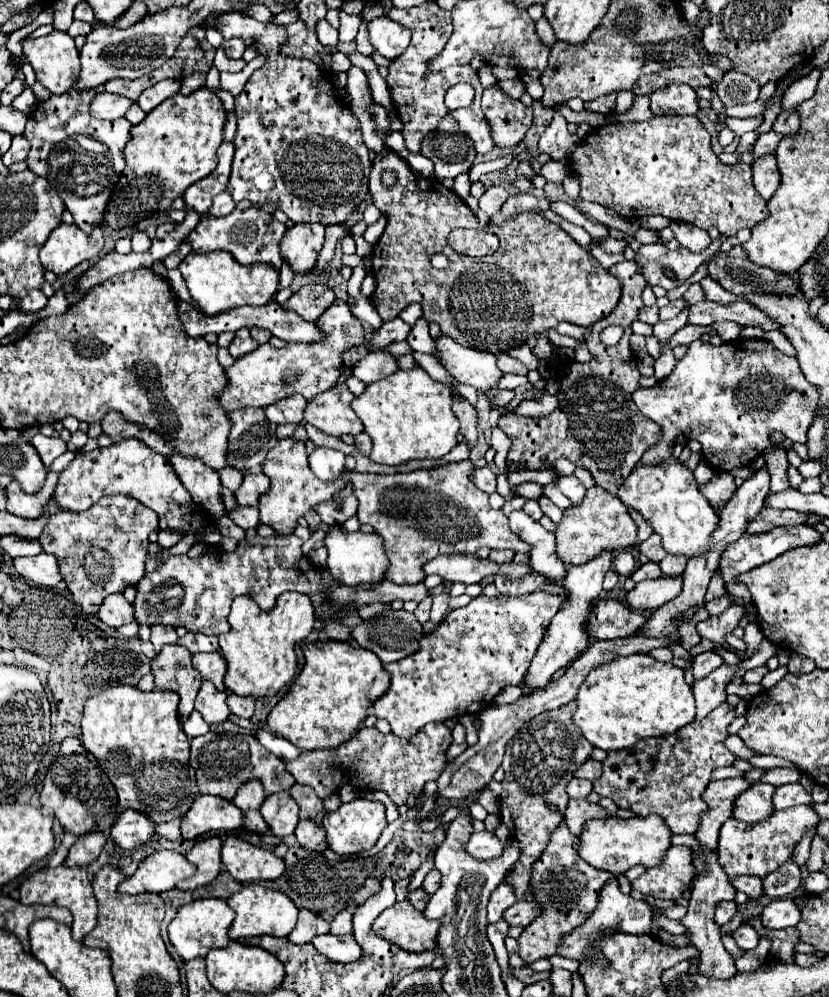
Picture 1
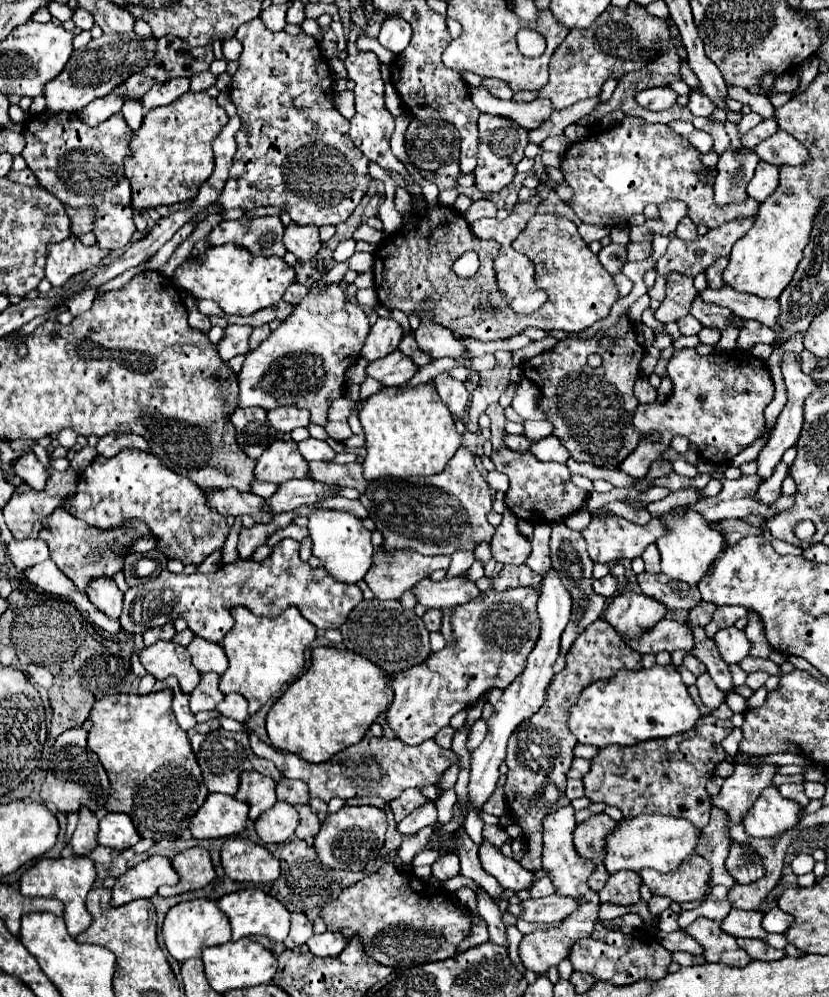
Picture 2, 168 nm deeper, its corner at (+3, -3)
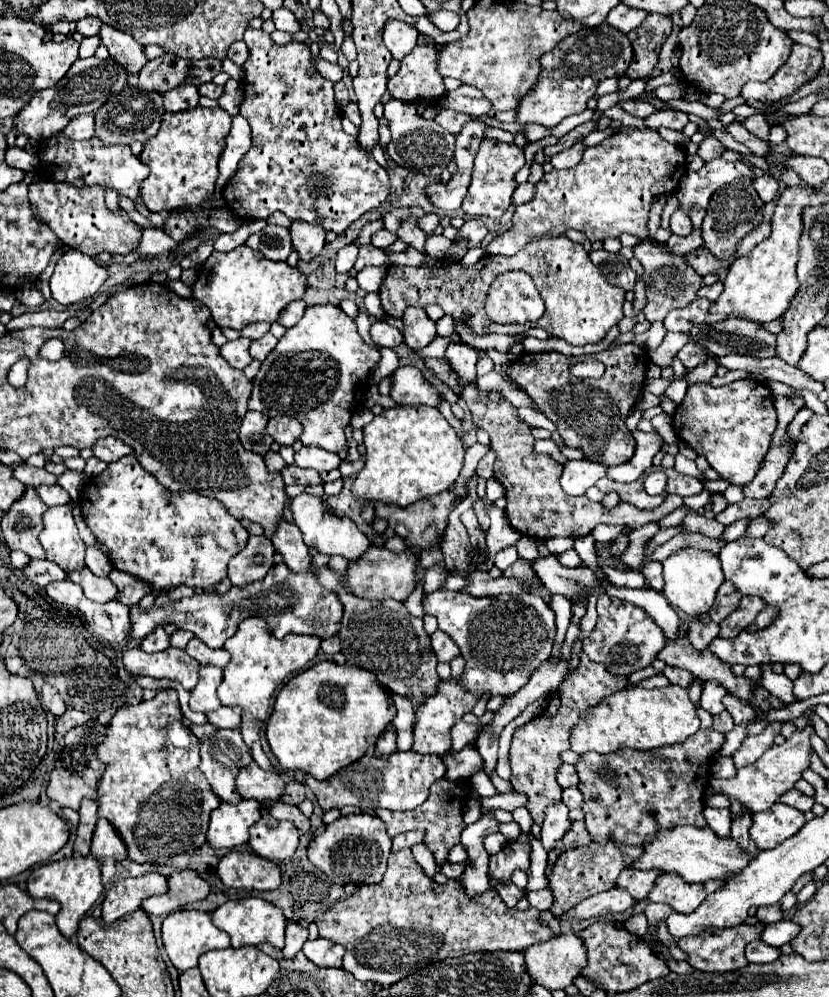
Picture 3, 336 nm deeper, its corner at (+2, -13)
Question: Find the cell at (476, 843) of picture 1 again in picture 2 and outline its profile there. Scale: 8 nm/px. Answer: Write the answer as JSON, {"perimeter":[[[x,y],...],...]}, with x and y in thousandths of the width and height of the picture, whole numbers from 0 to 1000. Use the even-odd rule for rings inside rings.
{"perimeter":[[[589,844],[581,846],[577,852],[577,860],[581,872],[589,874],[593,880],[598,880],[608,892],[618,892],[620,896],[625,896],[627,892],[639,892],[644,878],[632,870],[627,870],[627,866],[620,864],[618,860],[610,860],[593,846]]]}

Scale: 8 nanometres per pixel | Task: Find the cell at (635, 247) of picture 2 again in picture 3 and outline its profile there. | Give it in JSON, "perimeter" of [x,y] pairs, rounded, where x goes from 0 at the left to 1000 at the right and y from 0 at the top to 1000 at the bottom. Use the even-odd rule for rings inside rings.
{"perimeter":[[[836,230],[831,236],[826,238],[819,238],[819,236],[809,236],[809,240],[805,242],[807,248],[817,254],[831,254],[831,252],[838,252],[838,248],[843,248],[848,242],[846,242],[846,232],[843,230]]]}

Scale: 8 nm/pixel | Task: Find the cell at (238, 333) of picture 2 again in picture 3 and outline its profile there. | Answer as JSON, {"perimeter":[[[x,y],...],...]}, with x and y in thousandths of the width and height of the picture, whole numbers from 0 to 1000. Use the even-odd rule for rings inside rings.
{"perimeter":[[[288,338],[283,342],[274,342],[267,348],[267,358],[283,370],[296,370],[303,364],[303,356],[300,356],[300,340]]]}

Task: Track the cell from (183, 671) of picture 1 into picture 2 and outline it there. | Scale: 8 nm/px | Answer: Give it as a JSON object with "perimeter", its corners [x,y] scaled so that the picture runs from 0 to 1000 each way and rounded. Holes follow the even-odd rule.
{"perimeter":[[[191,643],[183,649],[171,651],[169,665],[188,679],[188,683],[198,683],[210,677],[224,697],[229,697],[241,683],[241,675],[236,675],[236,671],[229,667],[232,663],[227,651],[207,643]]]}

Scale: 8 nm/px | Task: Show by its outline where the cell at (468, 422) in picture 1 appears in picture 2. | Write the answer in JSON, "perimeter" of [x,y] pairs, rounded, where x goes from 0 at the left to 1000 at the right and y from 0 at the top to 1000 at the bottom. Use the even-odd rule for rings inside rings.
{"perimeter":[[[538,372],[533,376],[528,376],[524,380],[524,386],[528,390],[528,396],[531,400],[540,406],[543,414],[548,420],[560,420],[562,412],[565,412],[565,398],[567,394],[562,392],[560,384],[555,382],[548,382]]]}

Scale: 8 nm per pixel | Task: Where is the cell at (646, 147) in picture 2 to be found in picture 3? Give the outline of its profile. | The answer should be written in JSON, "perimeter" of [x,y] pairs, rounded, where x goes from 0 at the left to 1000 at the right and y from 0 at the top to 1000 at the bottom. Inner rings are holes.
{"perimeter":[[[752,127],[749,133],[727,139],[723,145],[706,147],[698,165],[657,174],[645,186],[645,198],[621,208],[619,228],[597,238],[587,252],[592,256],[621,256],[641,240],[662,234],[665,228],[672,226],[696,230],[706,234],[710,242],[730,242],[749,234],[761,234],[771,242],[783,240],[780,218],[785,204],[790,198],[817,190],[826,165],[826,151],[802,141],[793,131]]]}

